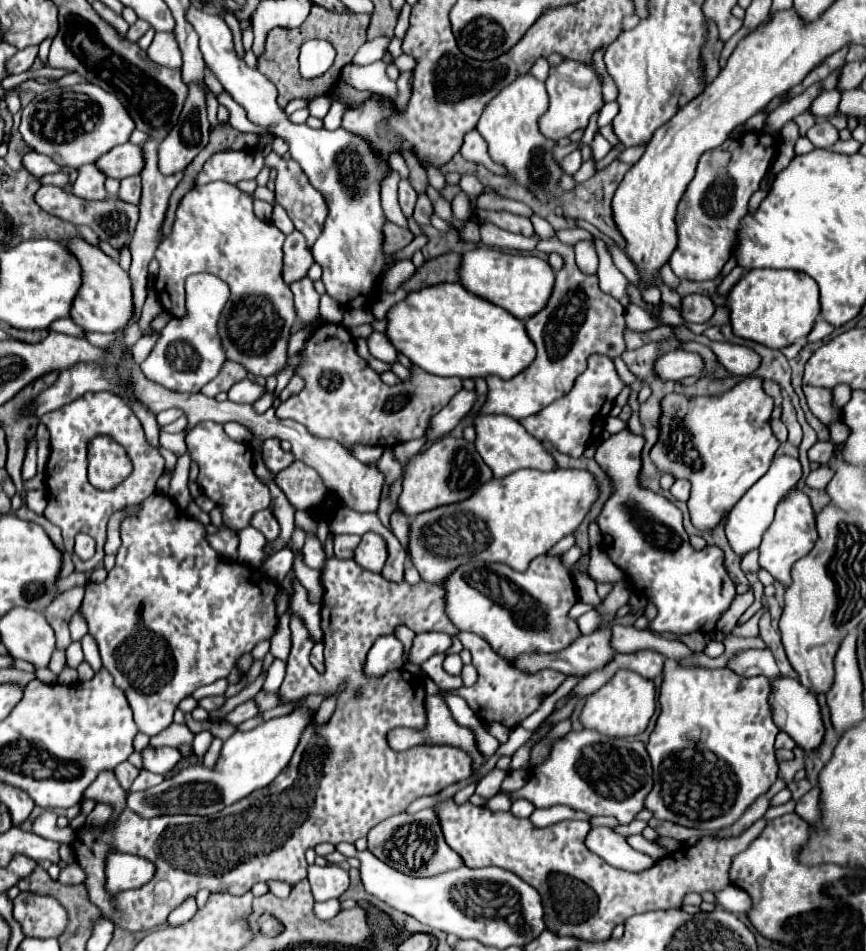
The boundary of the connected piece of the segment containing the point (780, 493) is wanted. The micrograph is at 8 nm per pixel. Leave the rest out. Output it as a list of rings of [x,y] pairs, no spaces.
[[[776,457],[768,469],[768,473],[758,479],[744,495],[742,499],[730,509],[730,513],[726,515],[724,519],[724,533],[730,541],[730,547],[734,549],[734,553],[738,557],[744,557],[746,553],[754,551],[760,547],[760,541],[762,541],[762,535],[766,533],[766,529],[770,527],[772,519],[774,519],[774,511],[776,511],[776,505],[780,503],[780,499],[792,489],[798,485],[798,481],[802,479],[802,465],[798,459],[792,459],[792,457]]]

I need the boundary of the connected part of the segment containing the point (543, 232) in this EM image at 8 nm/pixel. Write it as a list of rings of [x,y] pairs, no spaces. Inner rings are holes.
[[[532,215],[532,223],[534,223],[534,231],[536,231],[542,239],[546,239],[546,237],[552,237],[552,235],[554,235],[554,229],[552,229],[552,227],[550,227],[550,223],[546,223],[542,217]]]

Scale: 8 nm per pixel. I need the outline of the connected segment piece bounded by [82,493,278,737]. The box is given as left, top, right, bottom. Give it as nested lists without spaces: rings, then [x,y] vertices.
[[[154,493],[146,501],[142,501],[138,513],[126,517],[120,523],[120,537],[122,537],[122,545],[120,545],[118,555],[116,555],[116,565],[102,583],[88,583],[86,585],[86,595],[84,595],[84,601],[82,601],[82,613],[86,617],[86,621],[88,621],[88,633],[98,641],[102,665],[112,673],[114,683],[128,697],[128,703],[130,703],[130,707],[134,711],[134,721],[138,725],[138,731],[148,735],[148,737],[154,737],[154,735],[158,735],[160,731],[164,731],[164,729],[168,729],[172,725],[172,715],[174,715],[178,703],[184,697],[190,697],[202,685],[210,685],[216,679],[228,677],[240,655],[244,655],[246,651],[252,651],[252,647],[256,643],[260,643],[264,639],[270,639],[274,635],[274,631],[276,631],[278,619],[276,619],[276,611],[274,611],[274,597],[264,595],[262,587],[254,583],[250,569],[246,565],[242,565],[242,563],[224,561],[222,557],[218,557],[216,551],[204,539],[206,537],[204,525],[200,521],[188,517],[184,511],[180,511],[168,495]]]

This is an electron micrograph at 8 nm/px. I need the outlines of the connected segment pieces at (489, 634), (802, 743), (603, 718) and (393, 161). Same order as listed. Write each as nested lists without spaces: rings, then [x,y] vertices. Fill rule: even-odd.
[[[586,553],[578,563],[572,567],[566,567],[562,563],[562,555],[540,555],[530,563],[526,571],[514,571],[506,567],[506,563],[466,563],[450,573],[450,579],[442,583],[446,591],[446,615],[460,631],[470,631],[480,635],[488,645],[506,661],[516,661],[520,655],[526,653],[558,653],[570,647],[574,639],[578,639],[582,633],[578,631],[576,619],[568,617],[568,611],[576,603],[576,573],[588,575],[586,563],[590,561],[590,555]]]
[[[778,677],[772,679],[774,691],[770,695],[770,707],[772,707],[772,715],[774,715],[774,723],[778,725],[780,731],[788,733],[798,747],[802,747],[804,751],[812,751],[818,749],[824,741],[824,723],[822,723],[822,715],[820,715],[820,707],[816,697],[800,685],[798,679],[786,679],[786,677]]]
[[[622,669],[616,671],[604,687],[584,699],[584,707],[578,719],[584,729],[594,729],[608,737],[634,737],[648,727],[648,721],[654,715],[654,707],[654,683],[634,671]]]
[[[391,153],[388,157],[389,165],[395,171],[398,171],[401,179],[408,179],[409,170],[404,159],[399,153]]]

